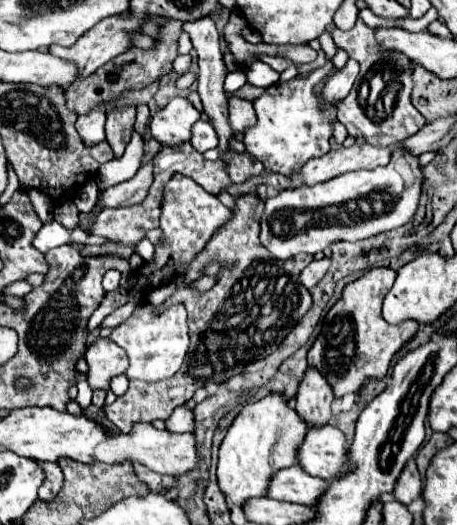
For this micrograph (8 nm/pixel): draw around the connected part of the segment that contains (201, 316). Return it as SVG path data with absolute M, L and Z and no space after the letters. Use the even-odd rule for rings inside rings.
M240 196L236 198L236 209L231 219L212 236L204 252L198 254L198 260L190 264L184 274L184 284L180 284L162 306L182 304L188 310L190 326L190 352L182 368L168 380L160 382L140 382L130 380L130 388L124 396L118 396L116 402L104 408L106 418L118 426L122 432L130 432L136 422L152 424L154 420L168 420L172 410L180 404L186 404L194 390L214 382L222 384L230 376L240 374L248 364L266 358L272 354L278 344L286 338L290 328L302 320L302 316L312 306L310 292L300 284L300 272L312 262L312 256L298 254L286 260L274 260L259 240L260 218L264 212L264 202L258 196ZM218 260L226 264L216 276L216 284L200 292L190 286L202 278L202 268Z

